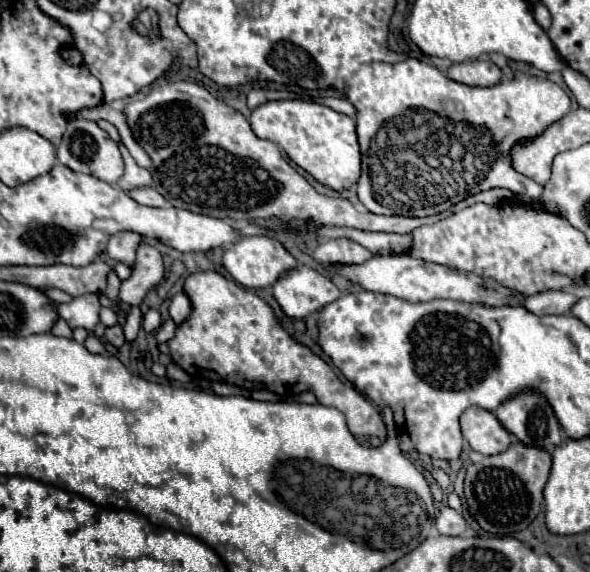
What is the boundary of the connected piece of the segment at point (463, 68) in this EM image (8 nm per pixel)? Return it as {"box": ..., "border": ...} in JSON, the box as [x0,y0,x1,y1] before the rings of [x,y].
{"box":[447,59,501,87],"border":[[[473,59],[465,63],[455,63],[449,67],[447,77],[471,87],[493,87],[501,81],[501,71],[491,61]]]}

